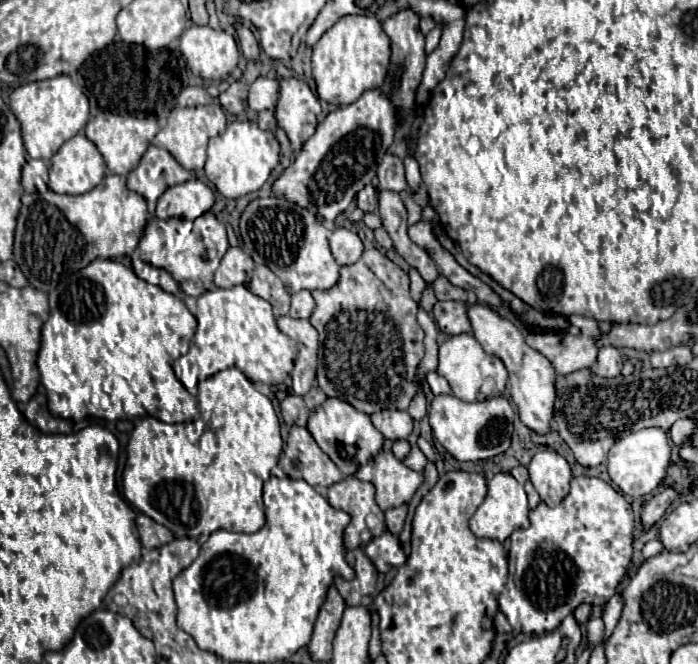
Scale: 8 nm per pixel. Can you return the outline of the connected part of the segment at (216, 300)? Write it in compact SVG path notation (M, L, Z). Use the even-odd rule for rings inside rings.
M234 286L228 290L216 288L216 290L204 292L198 298L196 320L196 334L194 334L194 342L192 342L198 350L196 362L188 362L188 360L182 359L184 356L181 356L174 363L173 369L189 393L197 395L198 392L200 418L192 424L182 424L182 426L188 426L186 432L190 432L190 426L196 428L200 424L198 430L202 434L210 420L210 414L214 410L218 394L224 388L220 370L236 366L254 384L256 382L262 382L268 386L282 384L292 370L292 364L296 358L296 342L278 330L276 318L272 314L272 306L266 300L254 296L246 286ZM206 396L210 396L210 398L206 398Z

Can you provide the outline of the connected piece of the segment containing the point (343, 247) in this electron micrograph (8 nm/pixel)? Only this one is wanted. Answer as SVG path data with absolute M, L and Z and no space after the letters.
M336 228L330 234L330 250L338 264L354 264L360 260L364 248L358 234L354 234L348 228Z

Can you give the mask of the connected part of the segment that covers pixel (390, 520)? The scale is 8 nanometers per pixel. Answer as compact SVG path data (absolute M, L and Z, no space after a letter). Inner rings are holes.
M402 504L402 506L390 508L390 510L386 510L386 512L384 512L384 516L386 516L386 528L388 528L394 536L398 536L398 534L400 534L400 530L402 530L402 526L404 526L406 506Z

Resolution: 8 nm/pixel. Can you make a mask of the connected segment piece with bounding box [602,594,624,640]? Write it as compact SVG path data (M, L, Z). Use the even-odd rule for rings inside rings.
M614 594L614 596L608 600L606 612L604 612L604 616L602 616L604 626L606 626L606 628L604 628L604 640L612 636L618 620L620 620L620 616L622 616L622 610L624 610L624 598L622 598L622 594Z

